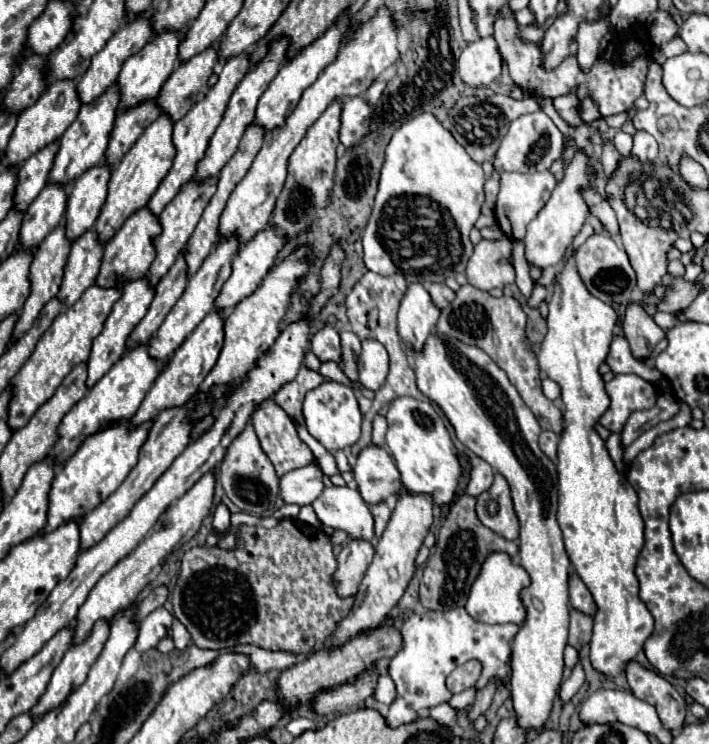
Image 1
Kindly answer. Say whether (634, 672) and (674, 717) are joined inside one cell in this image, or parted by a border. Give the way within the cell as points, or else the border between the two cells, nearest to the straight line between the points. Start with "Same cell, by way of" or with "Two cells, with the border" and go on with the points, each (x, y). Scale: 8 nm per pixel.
Same cell, by way of (651, 681)

